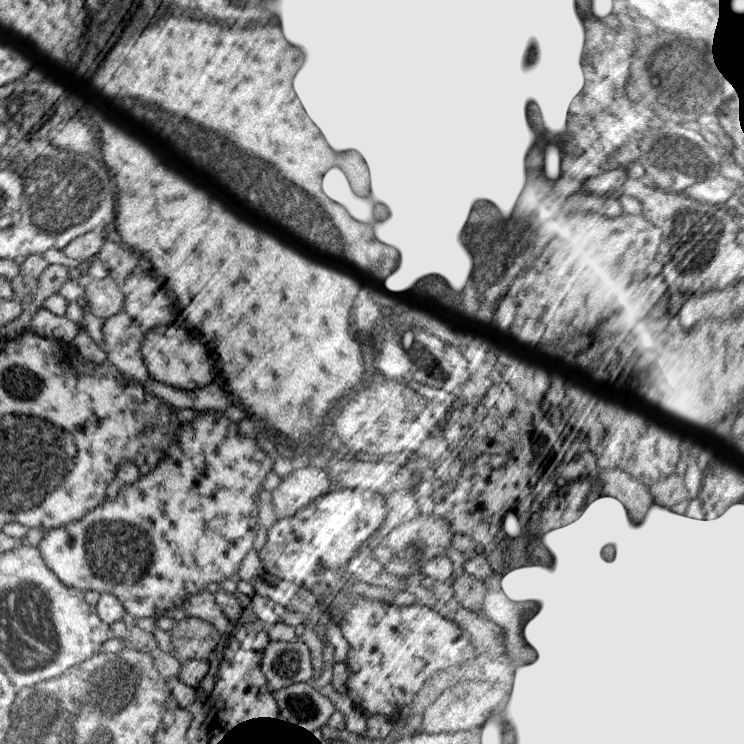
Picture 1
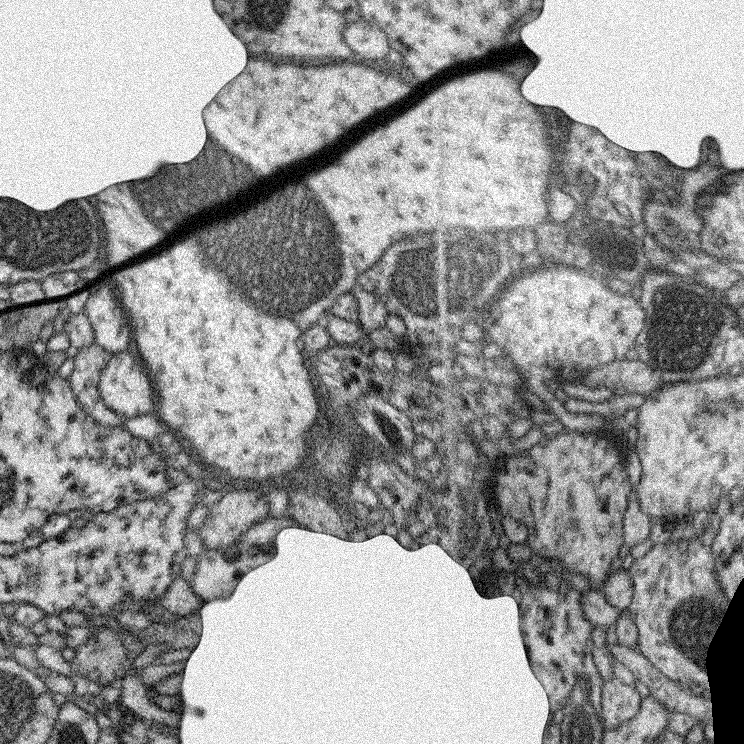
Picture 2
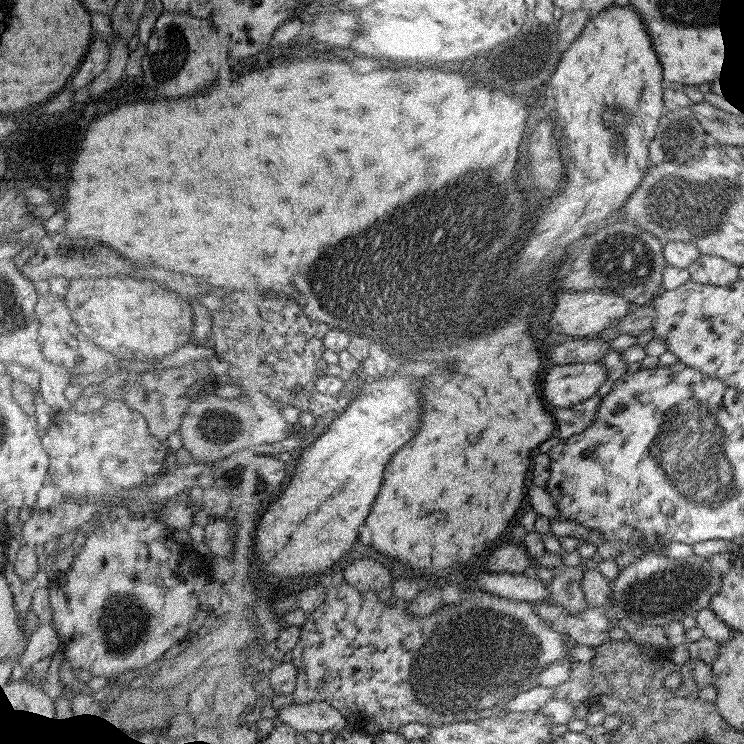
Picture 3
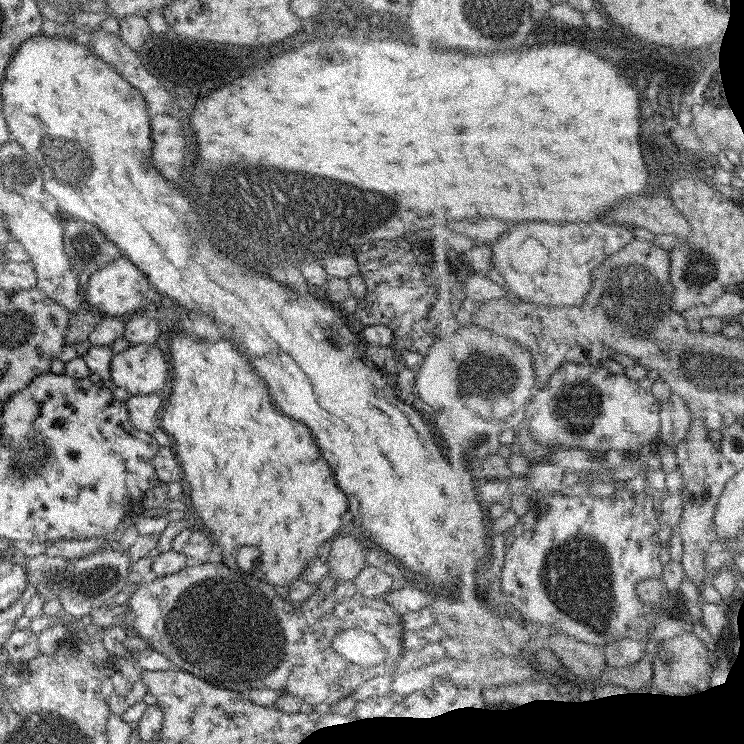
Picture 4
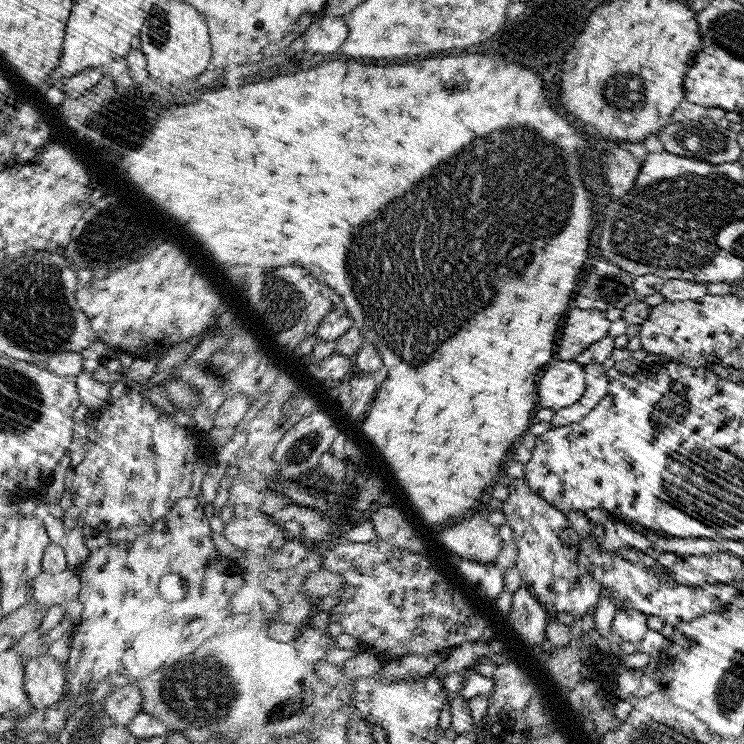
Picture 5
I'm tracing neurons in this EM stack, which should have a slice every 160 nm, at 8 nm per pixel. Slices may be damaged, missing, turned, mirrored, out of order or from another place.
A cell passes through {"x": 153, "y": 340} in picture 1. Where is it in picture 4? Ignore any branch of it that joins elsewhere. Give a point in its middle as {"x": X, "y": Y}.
{"x": 141, "y": 369}

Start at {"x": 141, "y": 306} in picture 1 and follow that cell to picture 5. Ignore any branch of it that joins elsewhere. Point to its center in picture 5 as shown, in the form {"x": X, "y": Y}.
{"x": 584, "y": 328}

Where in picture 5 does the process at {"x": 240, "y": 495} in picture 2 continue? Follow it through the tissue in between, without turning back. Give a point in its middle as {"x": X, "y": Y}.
{"x": 472, "y": 537}

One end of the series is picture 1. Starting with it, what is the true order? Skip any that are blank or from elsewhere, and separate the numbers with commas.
1, 2, 5, 3, 4

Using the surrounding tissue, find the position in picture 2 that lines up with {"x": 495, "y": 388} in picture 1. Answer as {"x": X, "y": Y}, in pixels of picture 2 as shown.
{"x": 426, "y": 457}

